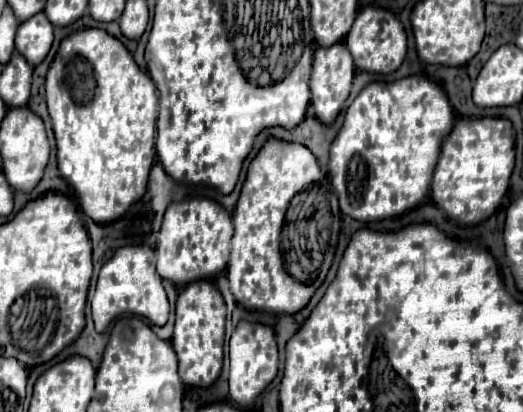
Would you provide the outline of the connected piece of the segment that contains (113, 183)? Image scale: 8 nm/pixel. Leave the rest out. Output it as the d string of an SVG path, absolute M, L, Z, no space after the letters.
M105 29L75 31L61 41L45 77L45 99L57 139L59 173L69 181L79 197L81 209L95 223L119 219L131 203L141 199L147 187L149 169L155 161L155 119L157 119L157 87L153 79L135 63L127 47Z

